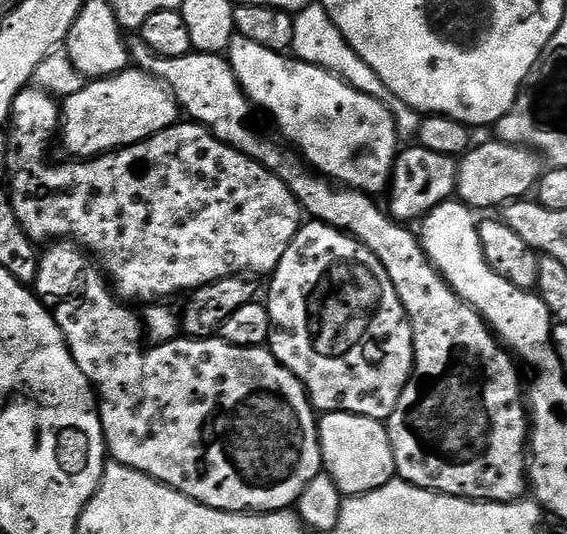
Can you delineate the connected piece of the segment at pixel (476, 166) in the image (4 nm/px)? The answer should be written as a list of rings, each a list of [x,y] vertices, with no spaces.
[[[476,143],[457,164],[457,196],[472,210],[495,207],[498,209],[502,205],[510,204],[512,200],[522,200],[530,193],[527,191],[530,188],[532,191],[539,182],[541,160],[532,149],[518,144],[494,143]]]

